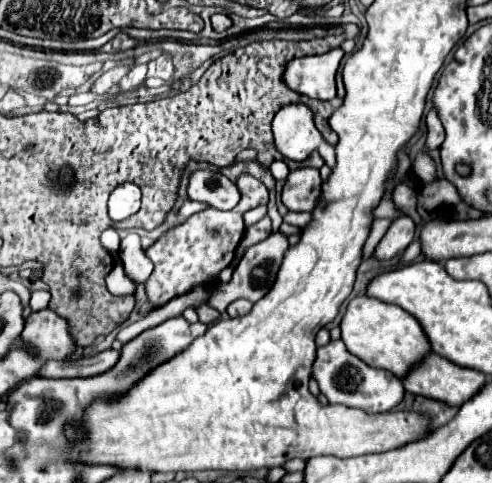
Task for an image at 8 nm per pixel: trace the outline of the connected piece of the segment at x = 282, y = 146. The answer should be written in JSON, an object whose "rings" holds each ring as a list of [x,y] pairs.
{"rings":[[[290,104],[282,108],[272,120],[272,132],[275,147],[284,158],[302,162],[302,158],[308,158],[318,150],[326,166],[334,168],[334,146],[330,146],[316,130],[310,108],[302,104]]]}

